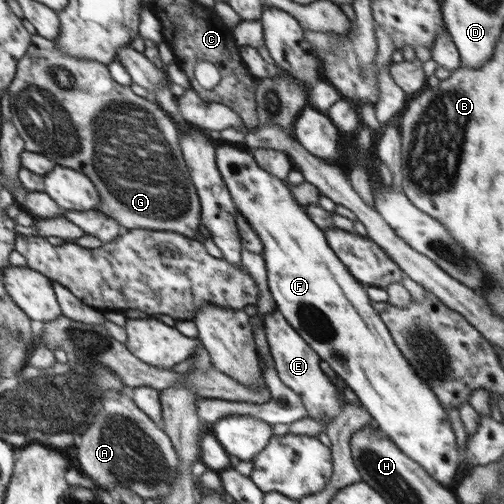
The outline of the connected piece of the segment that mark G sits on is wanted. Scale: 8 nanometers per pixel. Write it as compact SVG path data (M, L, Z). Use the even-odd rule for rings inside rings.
M31 35L31 47L18 63L19 71L8 88L13 99L16 127L25 140L25 150L42 154L57 165L80 170L87 175L91 182L100 186L98 190L102 202L99 204L99 211L114 218L124 230L142 228L174 231L194 239L200 228L200 202L192 186L194 180L191 179L190 168L186 168L184 164L179 139L182 132L178 125L152 97L136 96L131 86L122 86L115 82L110 66L68 56L52 40L44 38L43 35ZM70 130L76 136L76 152L66 150L68 136L72 136L68 134Z

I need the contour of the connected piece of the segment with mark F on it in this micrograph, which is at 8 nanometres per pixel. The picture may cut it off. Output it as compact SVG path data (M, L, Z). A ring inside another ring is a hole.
M222 142L215 147L220 176L238 212L242 213L253 226L254 232L262 241L269 291L277 309L302 340L315 350L324 362L328 362L337 376L352 388L380 431L392 439L404 454L420 463L420 466L423 466L424 470L427 470L428 474L441 485L454 484L458 470L458 448L454 432L448 422L448 414L432 389L422 378L416 376L408 361L402 356L379 312L372 307L372 302L366 294L367 288L332 250L324 230L318 228L308 218L304 205L294 200L290 189L286 187L286 181L262 170L248 151L234 147L234 144L224 143L226 146L220 144Z

